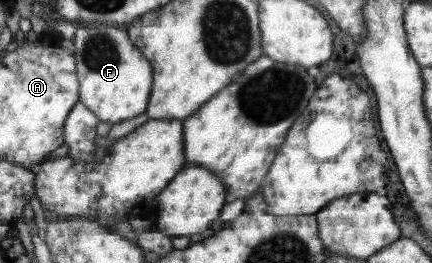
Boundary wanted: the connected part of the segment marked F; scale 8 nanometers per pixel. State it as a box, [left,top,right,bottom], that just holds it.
[71,25,152,124]

